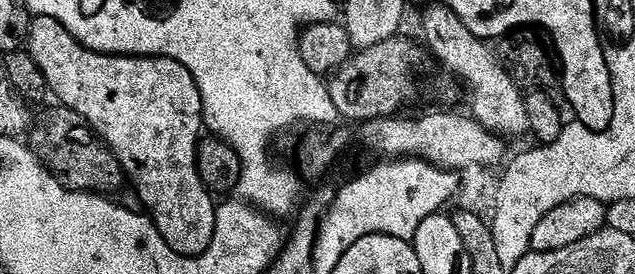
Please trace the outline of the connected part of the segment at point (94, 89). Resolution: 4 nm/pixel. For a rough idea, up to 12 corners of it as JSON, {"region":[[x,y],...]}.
{"region":[[26,47],[111,147],[170,249],[205,254],[204,102],[173,59]]}

